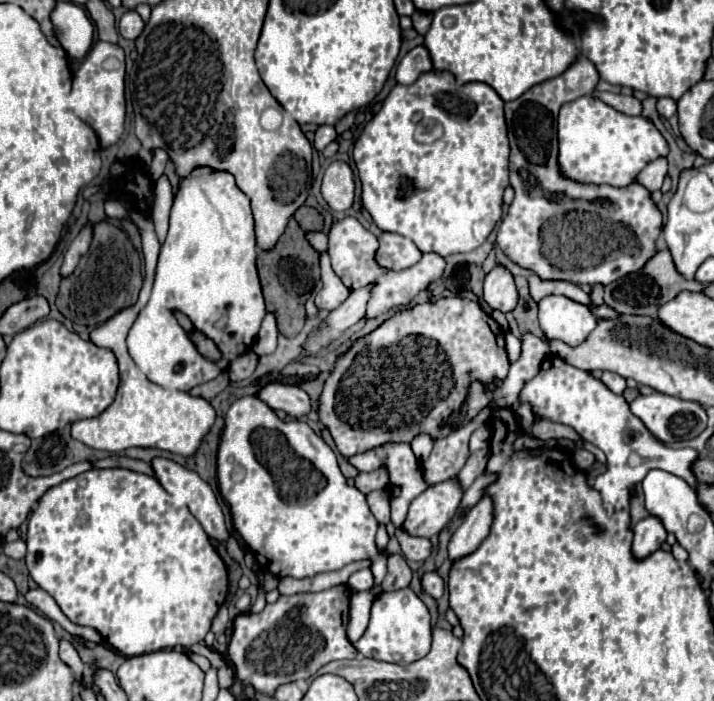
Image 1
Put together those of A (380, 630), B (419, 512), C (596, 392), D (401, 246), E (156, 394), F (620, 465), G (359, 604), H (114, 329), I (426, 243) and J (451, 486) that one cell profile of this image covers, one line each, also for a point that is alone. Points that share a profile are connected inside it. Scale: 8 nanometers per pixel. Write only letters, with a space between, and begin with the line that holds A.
A
B J
C F
D
E H
G
I

